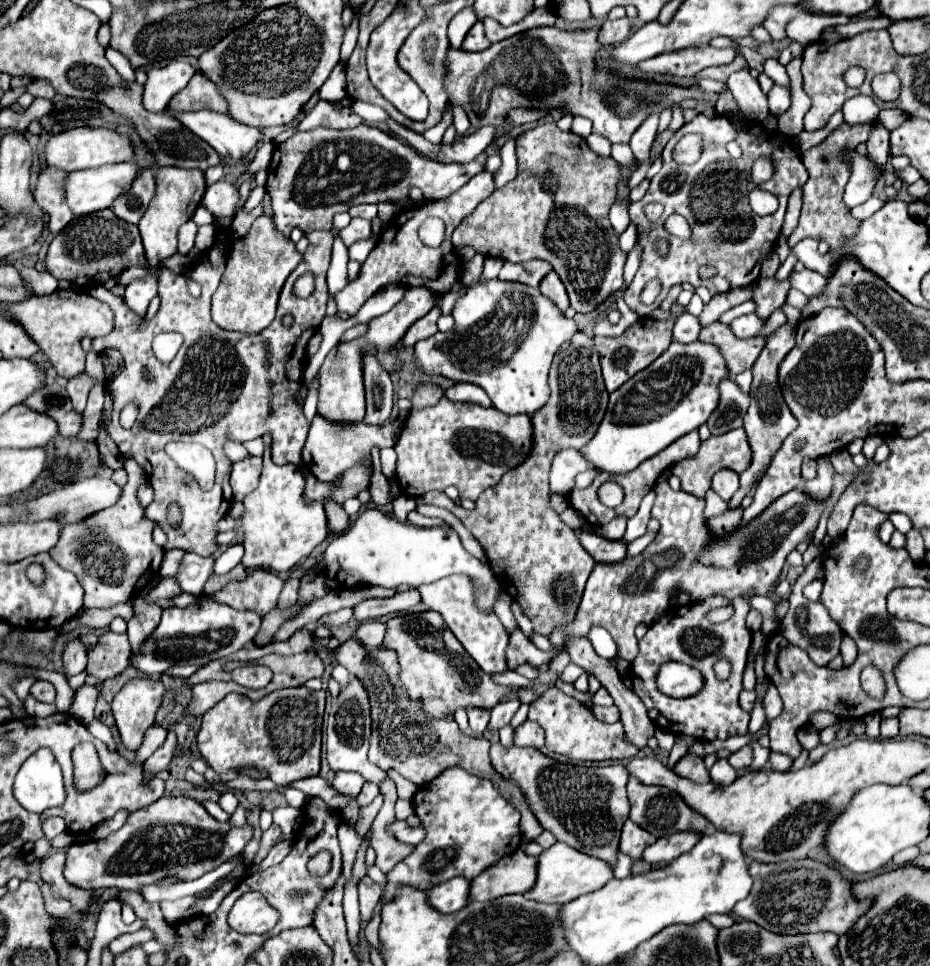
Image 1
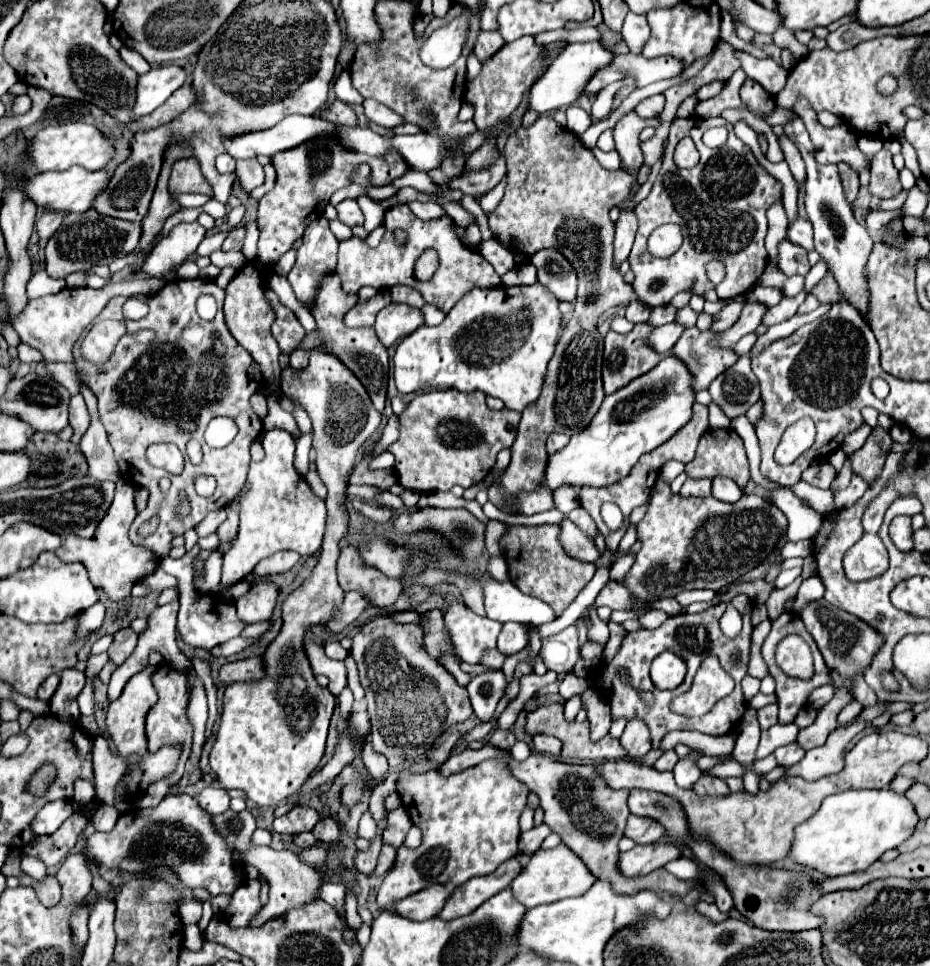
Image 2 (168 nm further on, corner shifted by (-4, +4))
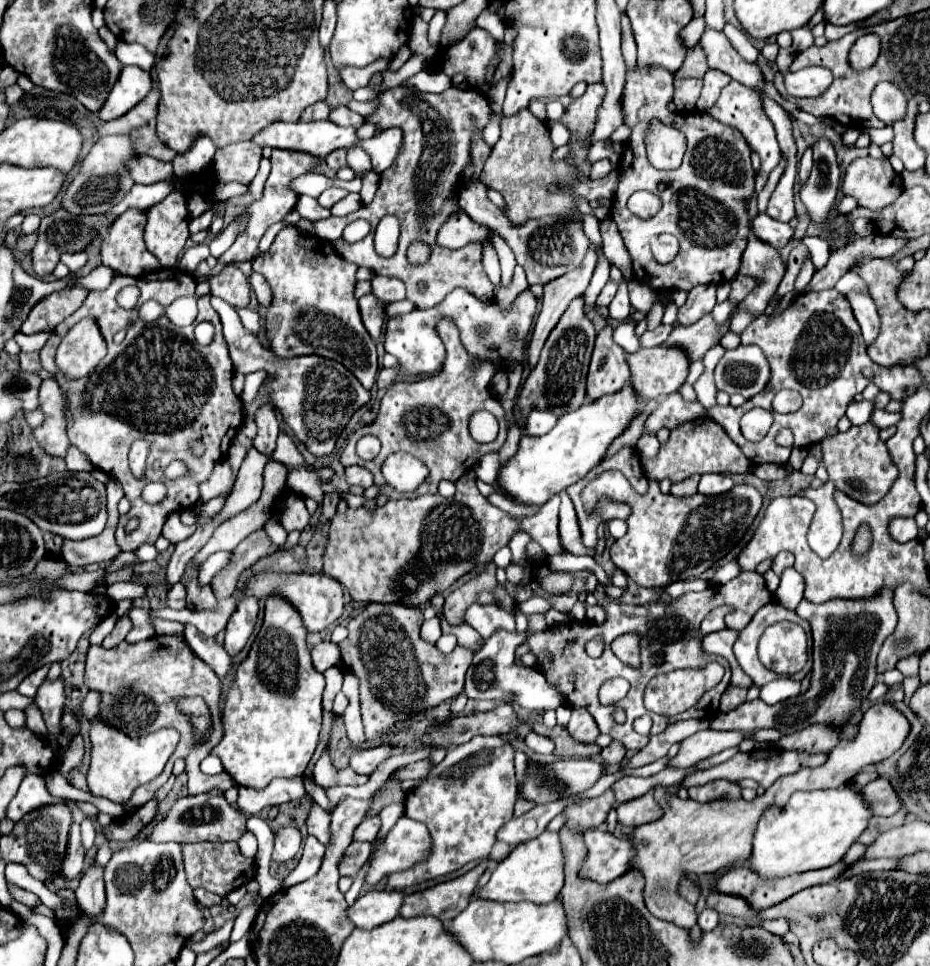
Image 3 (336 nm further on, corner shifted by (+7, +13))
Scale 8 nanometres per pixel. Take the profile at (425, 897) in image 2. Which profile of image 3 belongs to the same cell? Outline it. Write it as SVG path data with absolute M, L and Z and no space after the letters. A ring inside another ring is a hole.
M371 891L359 897L349 909L347 917L357 929L371 931L381 923L387 923L399 915L403 895L397 891Z

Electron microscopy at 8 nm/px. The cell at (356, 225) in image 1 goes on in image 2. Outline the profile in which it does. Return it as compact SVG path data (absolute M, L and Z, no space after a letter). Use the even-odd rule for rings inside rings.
M344 200L344 202L340 202L336 206L336 210L338 210L338 218L344 224L348 224L350 228L364 224L364 214L362 214L362 210L360 210L356 200Z

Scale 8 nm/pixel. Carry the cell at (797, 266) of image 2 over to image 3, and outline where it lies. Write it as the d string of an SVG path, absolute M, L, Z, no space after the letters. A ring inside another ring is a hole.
M759 213L757 217L753 217L751 225L753 225L751 227L753 233L775 249L785 247L793 237L793 229L789 227L789 223L781 223L777 219L769 217L767 213Z

